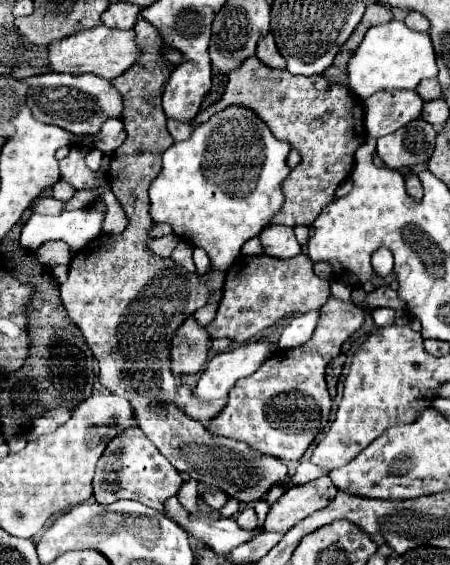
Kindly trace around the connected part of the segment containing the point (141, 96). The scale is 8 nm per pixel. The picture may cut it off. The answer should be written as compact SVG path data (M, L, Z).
M137 19L135 23L135 41L139 43L139 63L135 67L129 67L119 79L113 79L111 83L117 87L117 91L123 97L123 125L127 131L127 141L115 151L111 157L111 167L109 167L109 183L111 191L123 205L129 225L121 235L99 235L93 239L87 247L83 247L77 257L71 261L69 269L69 279L59 287L61 301L69 313L69 317L75 321L75 325L83 331L87 345L91 347L95 359L99 361L99 383L113 391L115 395L121 395L131 401L135 419L143 433L155 443L155 447L169 459L169 463L179 471L189 475L191 479L197 479L199 483L211 487L211 489L221 489L227 493L231 499L251 503L263 499L263 495L273 487L285 481L287 477L287 465L285 461L259 453L243 441L235 439L223 439L221 435L211 435L201 423L195 423L195 419L189 419L183 411L179 411L173 405L173 397L177 391L177 377L171 373L169 367L169 345L171 337L177 331L177 327L191 317L197 309L201 309L207 303L207 297L211 289L223 287L225 275L221 271L211 271L209 275L197 275L197 273L187 273L183 267L173 263L171 259L161 259L157 257L149 247L149 227L153 225L153 219L149 215L149 195L147 189L151 181L159 175L161 171L161 155L167 147L171 147L175 141L169 135L165 127L165 113L161 109L161 95L165 91L165 85L169 81L169 75L173 71L173 65L161 55L163 41L155 27L147 23L145 19Z

